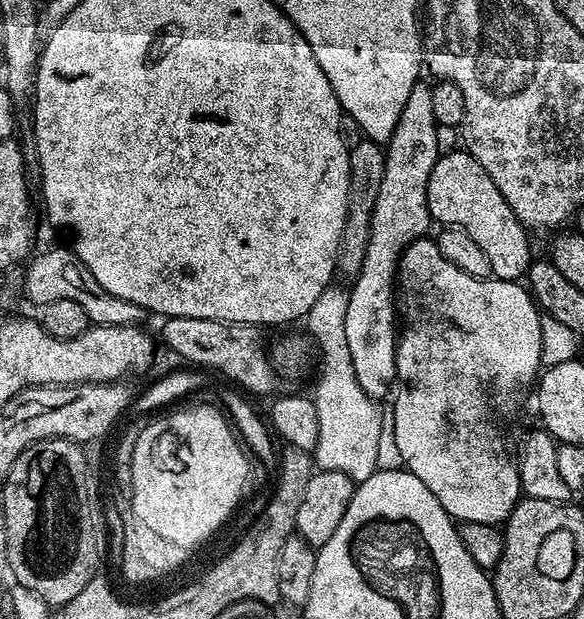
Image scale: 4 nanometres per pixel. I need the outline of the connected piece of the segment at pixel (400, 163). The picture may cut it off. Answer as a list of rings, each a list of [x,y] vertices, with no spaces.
[[[418,81],[414,89],[410,89],[406,105],[402,105],[402,117],[398,117],[398,125],[384,152],[382,189],[378,189],[378,201],[374,201],[366,257],[362,257],[362,269],[351,282],[352,287],[347,288],[346,346],[350,349],[354,377],[358,377],[362,393],[377,401],[387,400],[396,382],[396,303],[398,307],[400,257],[415,239],[425,238],[429,234],[428,226],[434,223],[426,201],[426,185],[430,185],[430,173],[442,153],[438,149],[438,124],[431,92],[427,82]]]

